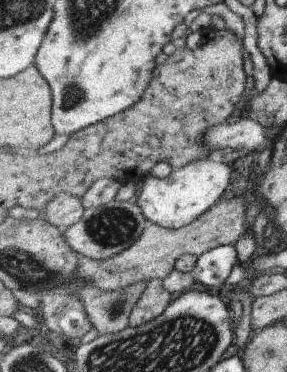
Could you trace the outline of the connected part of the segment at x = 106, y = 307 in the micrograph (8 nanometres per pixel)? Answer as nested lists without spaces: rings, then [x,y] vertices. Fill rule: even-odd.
[[[76,281],[76,291],[80,291],[80,301],[84,303],[86,311],[98,335],[108,333],[122,333],[130,326],[132,309],[138,305],[144,289],[148,287],[147,281],[118,289],[118,291],[102,291],[94,285],[80,285],[86,281]]]

